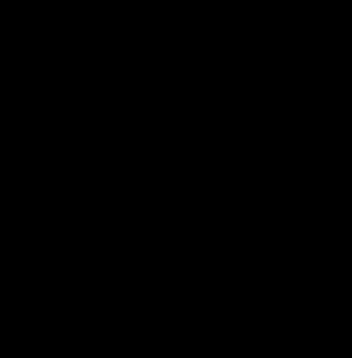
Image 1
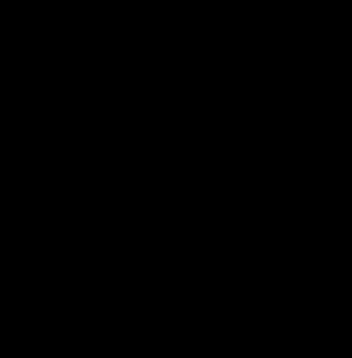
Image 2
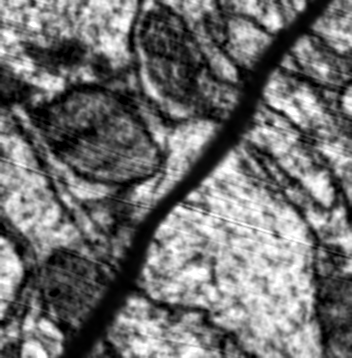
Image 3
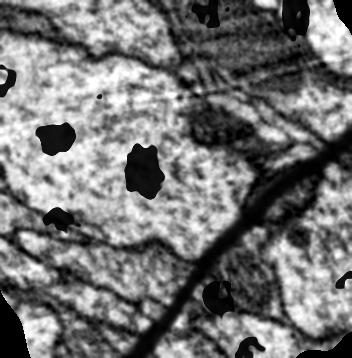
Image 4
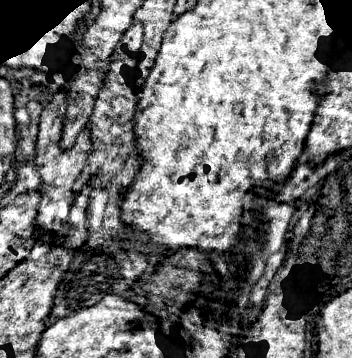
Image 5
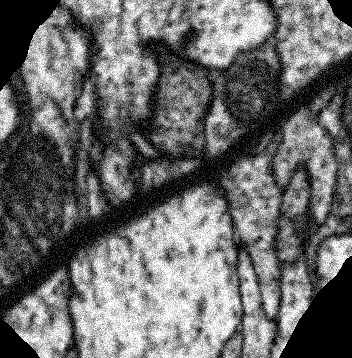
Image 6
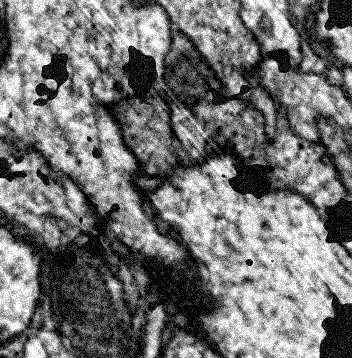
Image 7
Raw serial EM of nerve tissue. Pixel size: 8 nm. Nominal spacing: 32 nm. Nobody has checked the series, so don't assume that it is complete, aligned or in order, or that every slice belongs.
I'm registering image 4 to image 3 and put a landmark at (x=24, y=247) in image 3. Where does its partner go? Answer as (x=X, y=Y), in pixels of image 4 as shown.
(x=324, y=73)

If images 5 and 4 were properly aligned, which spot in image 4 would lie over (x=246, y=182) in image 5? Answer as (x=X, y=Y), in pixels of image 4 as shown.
(x=184, y=138)

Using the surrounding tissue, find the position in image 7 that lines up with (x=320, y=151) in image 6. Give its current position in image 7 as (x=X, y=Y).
(x=320, y=87)

